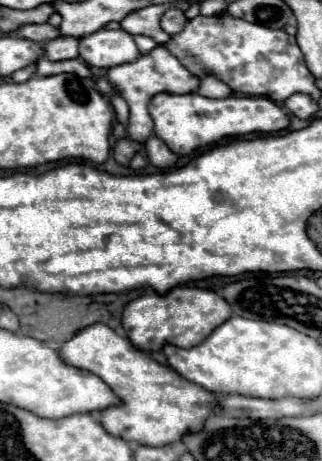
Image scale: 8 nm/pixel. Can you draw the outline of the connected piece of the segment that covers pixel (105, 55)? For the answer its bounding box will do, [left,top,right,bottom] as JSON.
[80,28,140,68]

